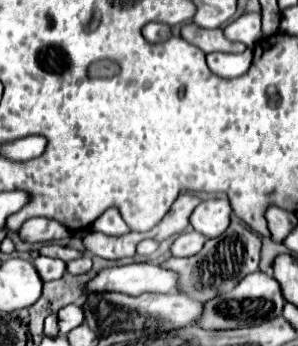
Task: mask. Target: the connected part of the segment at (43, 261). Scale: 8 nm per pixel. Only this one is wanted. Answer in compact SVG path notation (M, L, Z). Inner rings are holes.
M38 256L34 260L34 268L38 270L42 282L48 282L48 280L56 280L56 278L62 278L64 272L66 272L66 264L58 258L48 258L48 256Z

